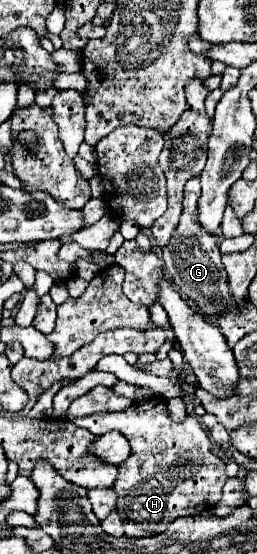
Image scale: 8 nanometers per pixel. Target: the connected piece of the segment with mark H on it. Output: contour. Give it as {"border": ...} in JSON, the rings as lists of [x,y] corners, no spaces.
{"border":[[[154,397],[150,401],[136,401],[118,413],[78,417],[74,423],[86,427],[96,436],[118,431],[132,447],[130,457],[118,465],[114,483],[114,491],[118,493],[116,511],[122,515],[128,537],[160,535],[174,519],[200,515],[204,509],[210,509],[220,501],[222,487],[228,479],[226,463],[216,455],[214,443],[196,415],[188,415],[186,421],[176,423],[168,415],[166,403]]]}

